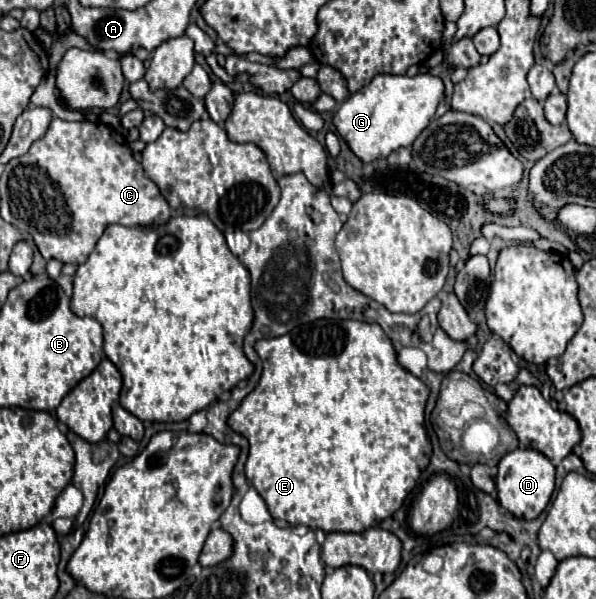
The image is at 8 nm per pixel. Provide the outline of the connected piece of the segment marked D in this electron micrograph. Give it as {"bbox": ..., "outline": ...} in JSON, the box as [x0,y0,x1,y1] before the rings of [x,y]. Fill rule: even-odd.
{"bbox":[495,449,556,519],"outline":[[[515,449],[499,461],[499,473],[495,477],[497,499],[501,507],[513,513],[517,519],[535,519],[539,517],[555,489],[556,468],[553,463],[535,449]]]}

